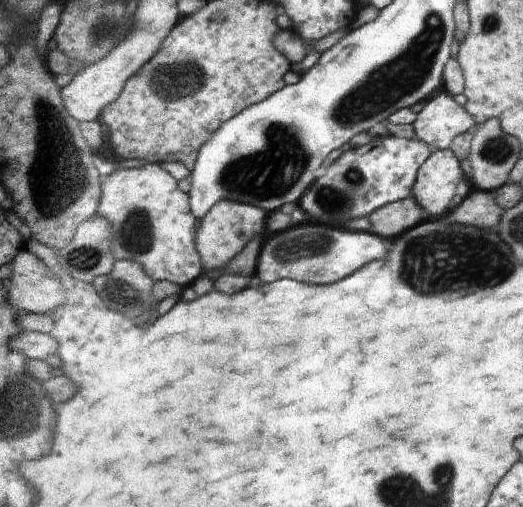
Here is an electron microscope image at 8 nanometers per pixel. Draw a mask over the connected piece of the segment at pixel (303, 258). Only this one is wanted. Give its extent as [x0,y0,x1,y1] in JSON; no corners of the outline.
[254,223,388,285]

